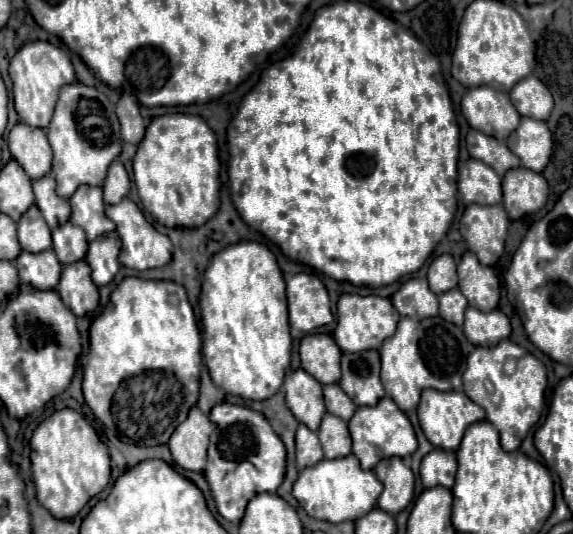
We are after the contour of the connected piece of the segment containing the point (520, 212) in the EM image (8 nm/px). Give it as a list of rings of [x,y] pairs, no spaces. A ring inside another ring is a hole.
[[[513,168],[503,176],[503,206],[511,220],[533,214],[547,202],[547,180],[539,172]]]

